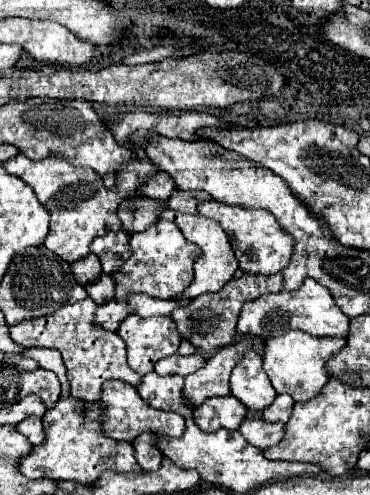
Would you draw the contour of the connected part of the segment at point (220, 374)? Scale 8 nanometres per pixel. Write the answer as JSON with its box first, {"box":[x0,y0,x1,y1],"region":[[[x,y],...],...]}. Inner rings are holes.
{"box":[183,338,263,406],"region":[[[243,338],[231,346],[221,348],[205,362],[203,368],[185,376],[183,400],[193,406],[199,406],[211,396],[231,394],[229,374],[231,368],[237,364],[237,358],[243,354],[243,348],[247,348],[247,344],[255,344],[263,352],[263,340],[259,338]]]}

